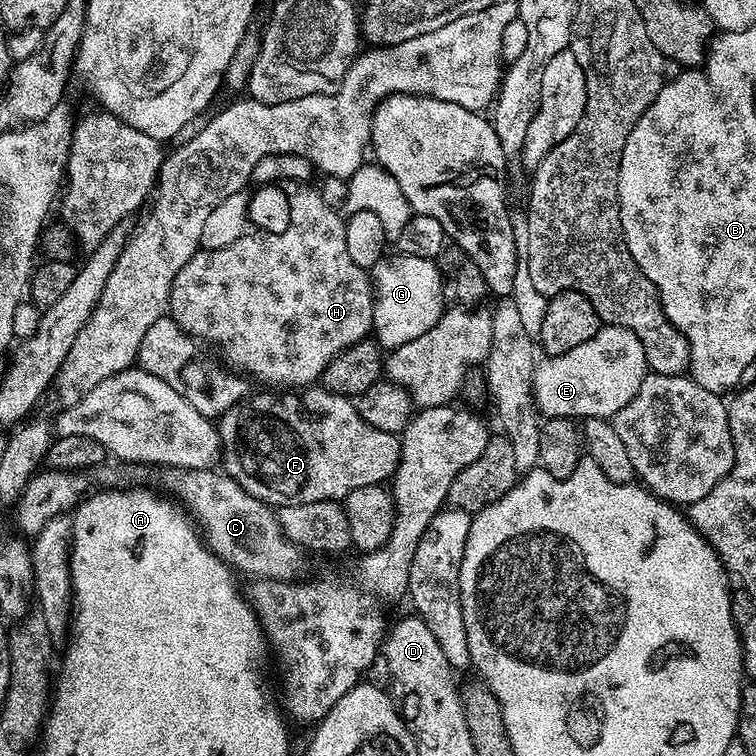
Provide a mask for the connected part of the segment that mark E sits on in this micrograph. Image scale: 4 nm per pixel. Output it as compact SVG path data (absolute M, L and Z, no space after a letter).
M604 324L582 346L541 359L532 375L532 393L541 417L614 418L642 386L650 369L638 334L618 324Z

